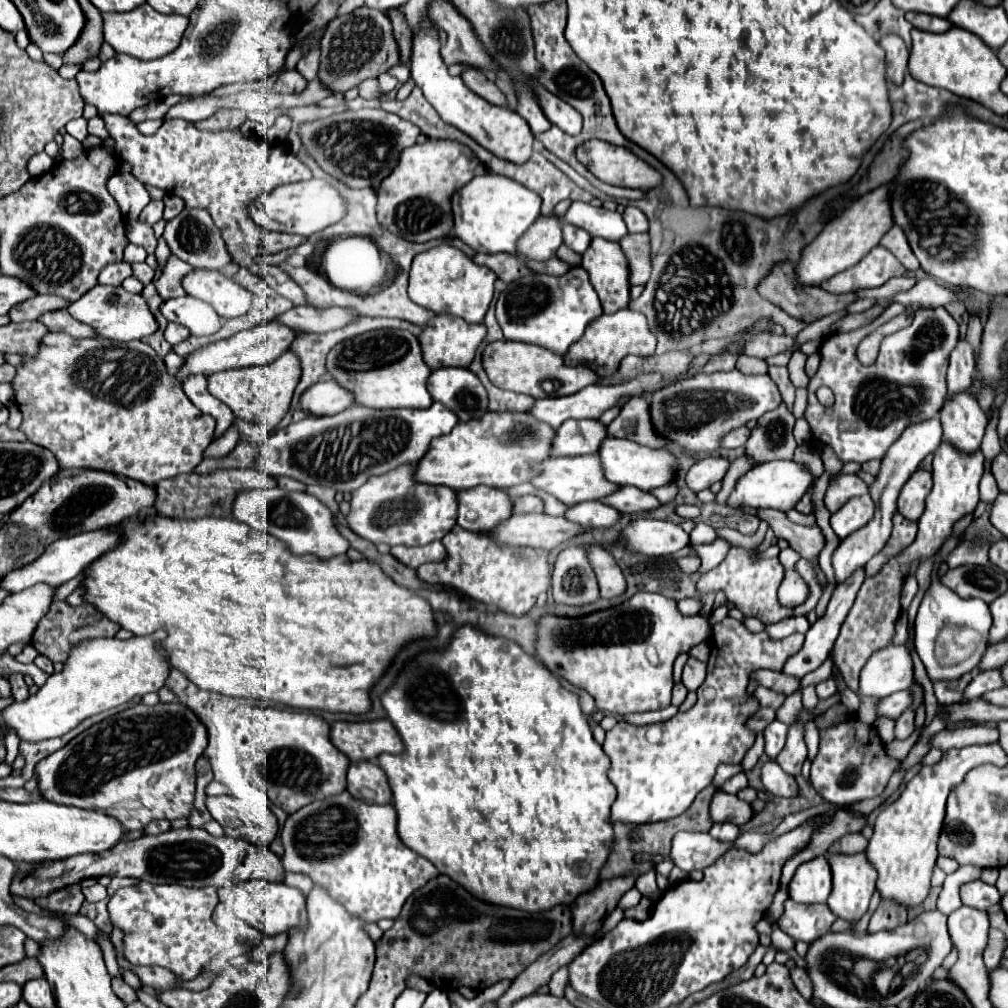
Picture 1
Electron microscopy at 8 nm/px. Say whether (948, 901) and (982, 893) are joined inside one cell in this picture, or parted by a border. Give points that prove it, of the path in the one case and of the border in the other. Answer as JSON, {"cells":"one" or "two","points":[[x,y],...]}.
{"cells":"two","points":[[964,905],[963,902],[961,902],[960,897],[961,886],[964,886],[965,884],[967,884],[967,882],[972,882],[980,879]]}

